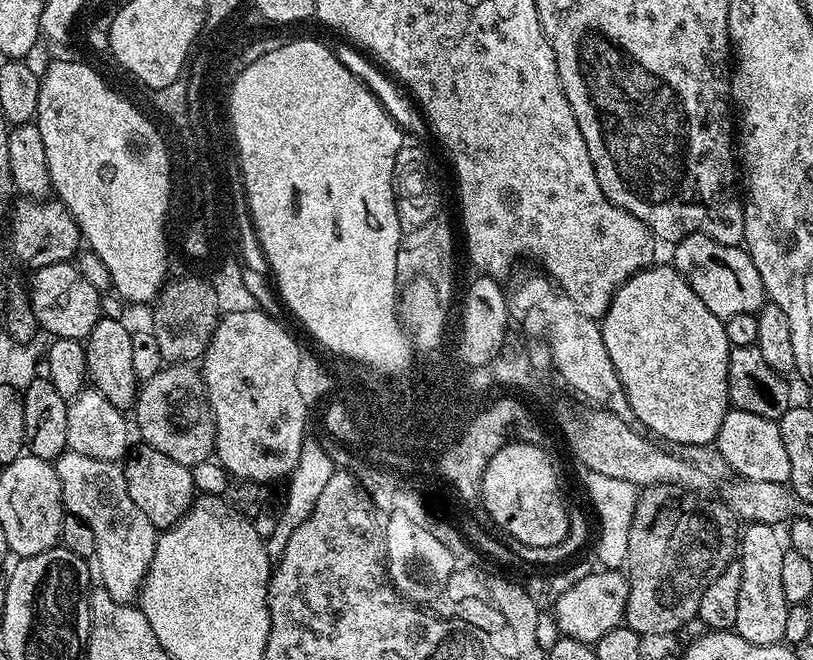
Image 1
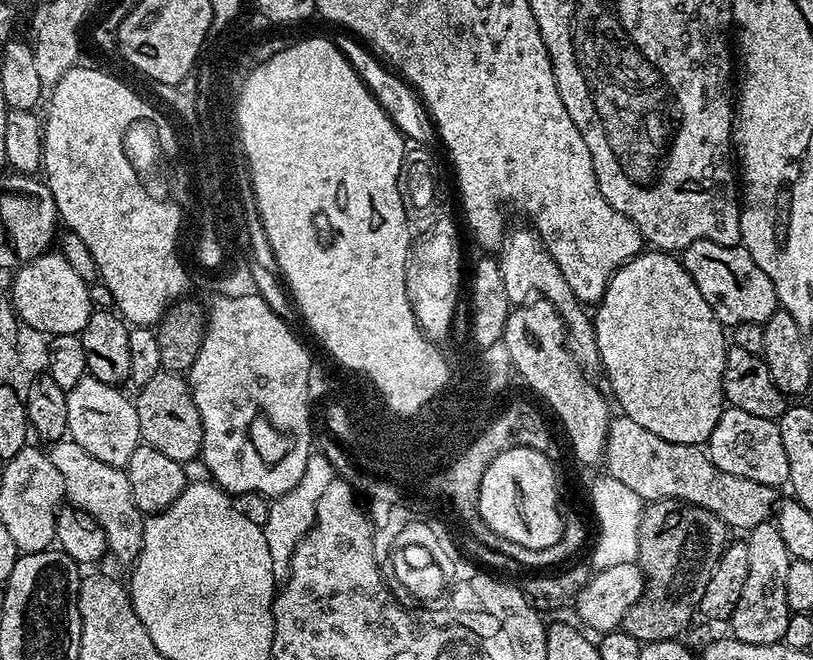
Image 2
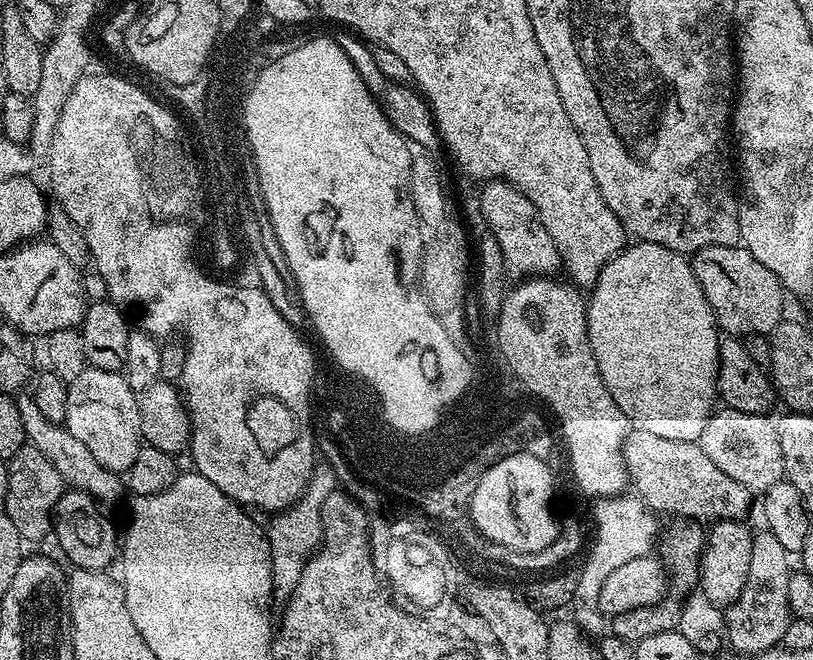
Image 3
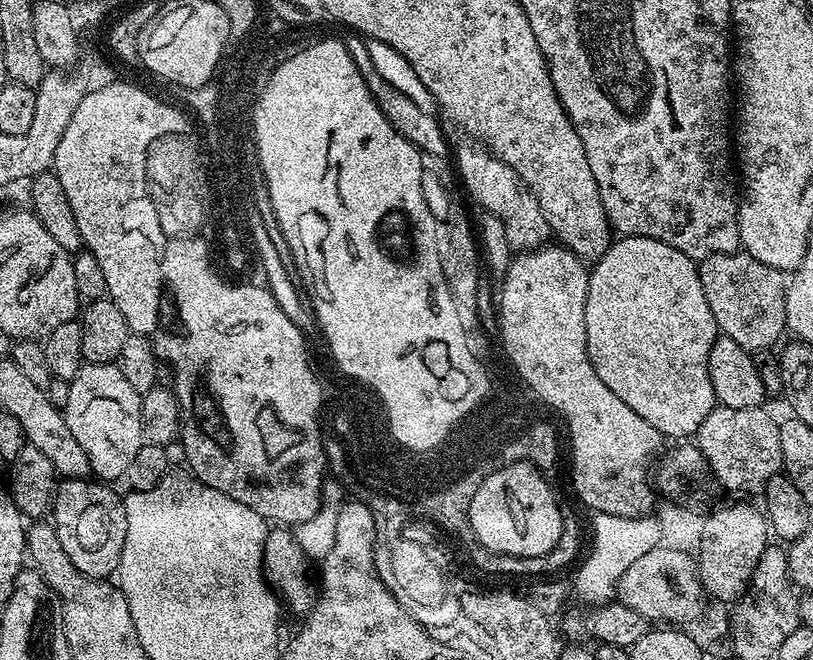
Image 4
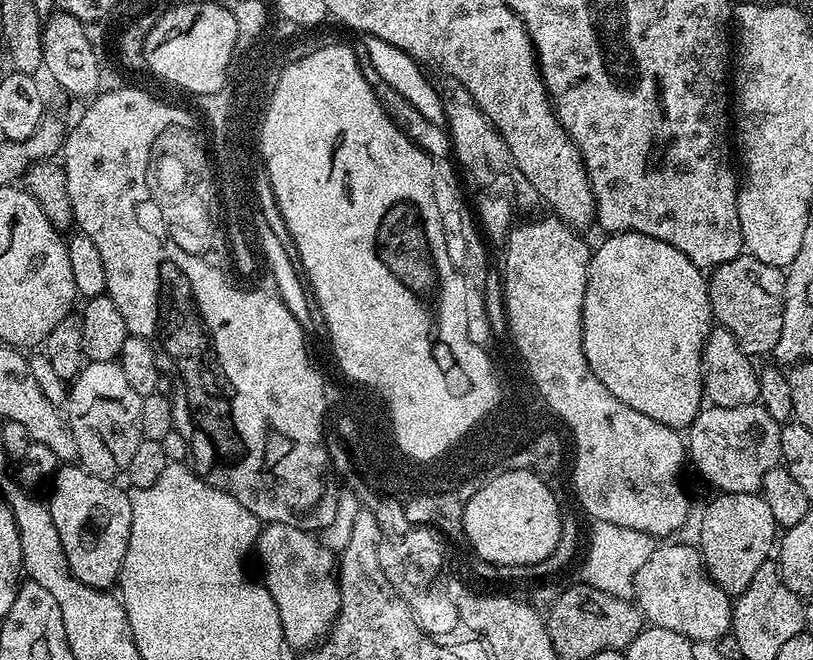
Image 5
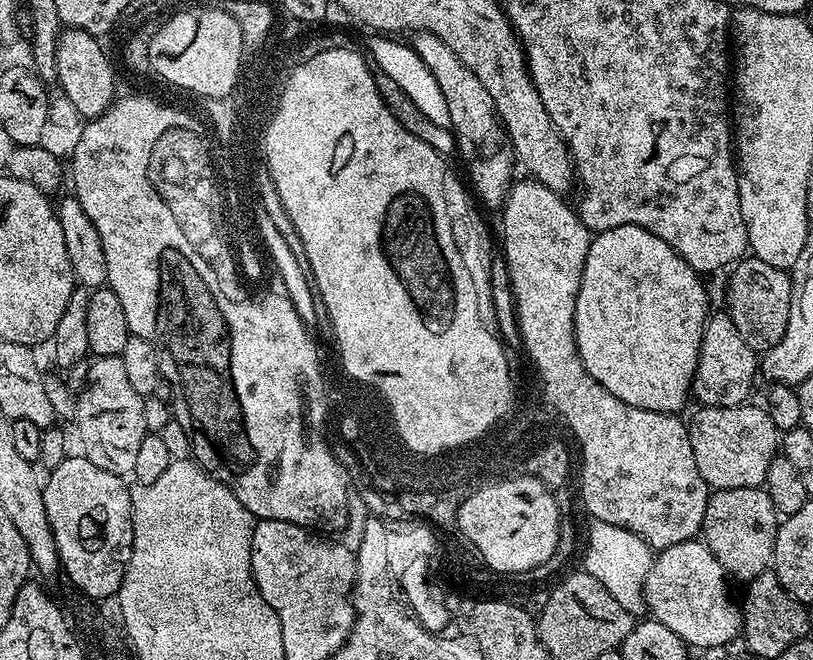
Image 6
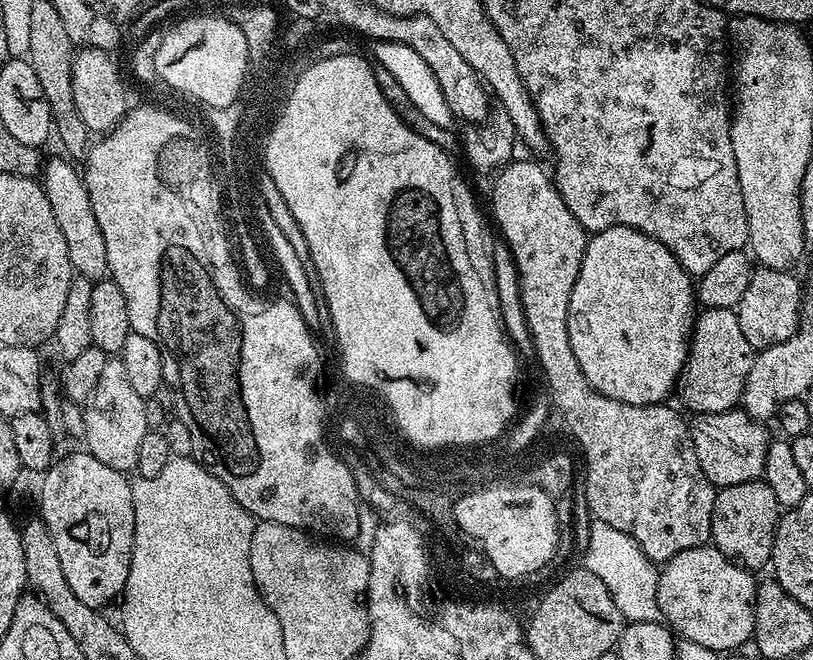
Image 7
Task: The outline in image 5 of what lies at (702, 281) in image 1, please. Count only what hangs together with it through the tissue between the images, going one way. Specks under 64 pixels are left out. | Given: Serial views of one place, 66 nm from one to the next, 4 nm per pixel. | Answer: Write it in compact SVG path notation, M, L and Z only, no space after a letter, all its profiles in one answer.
M747 254L711 269L707 277L708 297L715 323L730 330L738 346L750 358L764 356L767 352L768 355L775 353L776 343L782 334L784 277L781 269Z

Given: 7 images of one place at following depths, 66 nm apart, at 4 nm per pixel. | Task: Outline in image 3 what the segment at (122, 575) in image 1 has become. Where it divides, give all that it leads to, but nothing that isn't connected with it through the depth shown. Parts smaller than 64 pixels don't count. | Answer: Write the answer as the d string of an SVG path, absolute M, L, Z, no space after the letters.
M28 394L23 396L21 395L16 400L16 405L18 414L22 414L22 426L27 443L31 447L42 450L42 454L46 454L50 466L54 466L54 470L58 470L58 474L62 474L65 485L71 486L75 491L84 492L97 502L118 499L120 491L125 491L126 488L121 473L106 470L106 466L102 466L102 462L98 462L98 458L94 458L94 454L90 454L90 449L82 446L82 442L78 442L78 438L74 438L74 434L70 434L63 423L48 421L42 411L38 410L33 397Z

